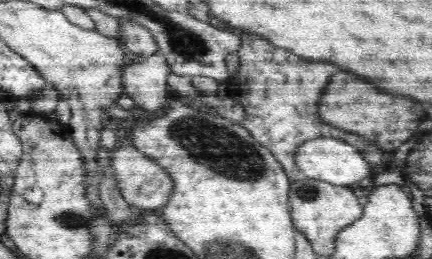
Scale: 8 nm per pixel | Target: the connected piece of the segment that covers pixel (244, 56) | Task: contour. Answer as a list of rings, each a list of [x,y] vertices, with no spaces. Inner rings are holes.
[[[245,33],[239,35],[241,45],[238,55],[241,65],[237,69],[237,76],[226,80],[232,91],[229,97],[240,101],[245,111],[245,119],[239,125],[248,129],[280,161],[290,184],[293,184],[301,176],[294,154],[302,142],[321,137],[319,127],[323,127],[323,121],[317,113],[317,101],[321,99],[321,89],[325,89],[325,85],[339,69],[329,63],[313,63],[301,57],[293,57],[283,49],[273,49],[263,39],[253,39],[253,43],[249,43]]]

